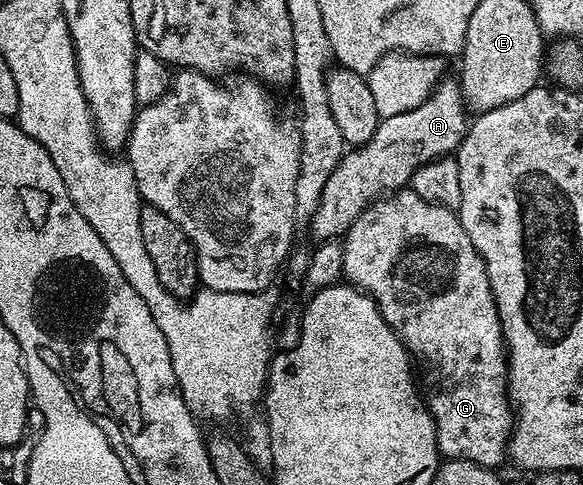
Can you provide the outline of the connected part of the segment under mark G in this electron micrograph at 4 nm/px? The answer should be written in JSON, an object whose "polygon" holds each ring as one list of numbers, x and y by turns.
{"polygon":[[411,190,390,192,378,200,372,201,367,208,358,214,358,218,342,237,344,245,344,274,347,283,374,298,380,307,384,320,398,334,404,347,408,349,413,361,424,371,422,376,422,395,428,405,428,412,436,427,436,441,440,447,441,457,450,460,474,462,483,468,499,469,499,464,508,456,508,440,512,436,514,423,514,405,508,394,508,354,504,342,504,331,500,325,500,315,496,309,496,299,490,290,490,278,486,274,484,259,478,254,474,242,470,242,470,234,462,226,459,215,453,209,441,204,431,204,426,198,418,198]]}

